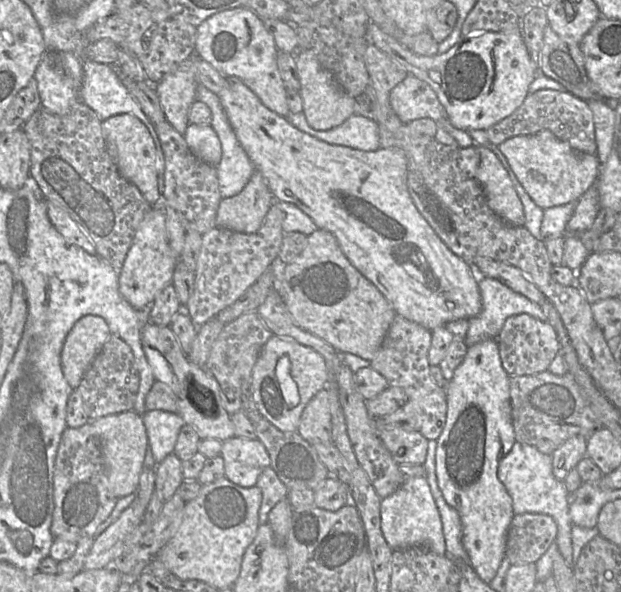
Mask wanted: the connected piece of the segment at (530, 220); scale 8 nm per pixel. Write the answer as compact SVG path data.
M490 144L487 147L495 151L495 156L501 161L504 168L507 170L514 188L523 204L525 218L524 227L534 238L541 239L540 227L543 220L544 210L540 208L526 192L499 148L493 144Z

